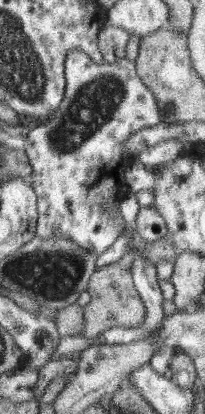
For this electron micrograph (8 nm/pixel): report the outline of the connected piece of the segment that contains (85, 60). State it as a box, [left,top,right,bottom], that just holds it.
[25,50,164,255]

